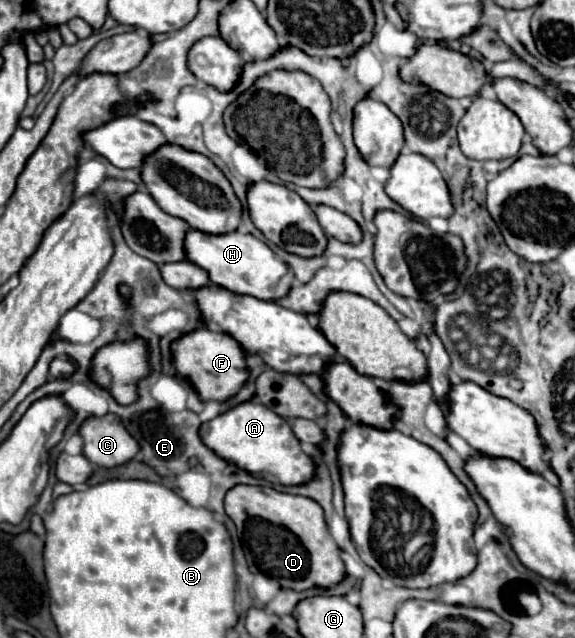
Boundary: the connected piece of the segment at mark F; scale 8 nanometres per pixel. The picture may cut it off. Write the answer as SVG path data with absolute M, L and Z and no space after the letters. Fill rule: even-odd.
M197 328L195 332L185 334L177 342L173 342L171 352L173 352L179 374L195 386L195 390L203 402L207 402L207 400L225 402L225 400L233 398L245 386L245 382L249 378L247 356L243 352L243 346L233 336L227 336L225 332Z

